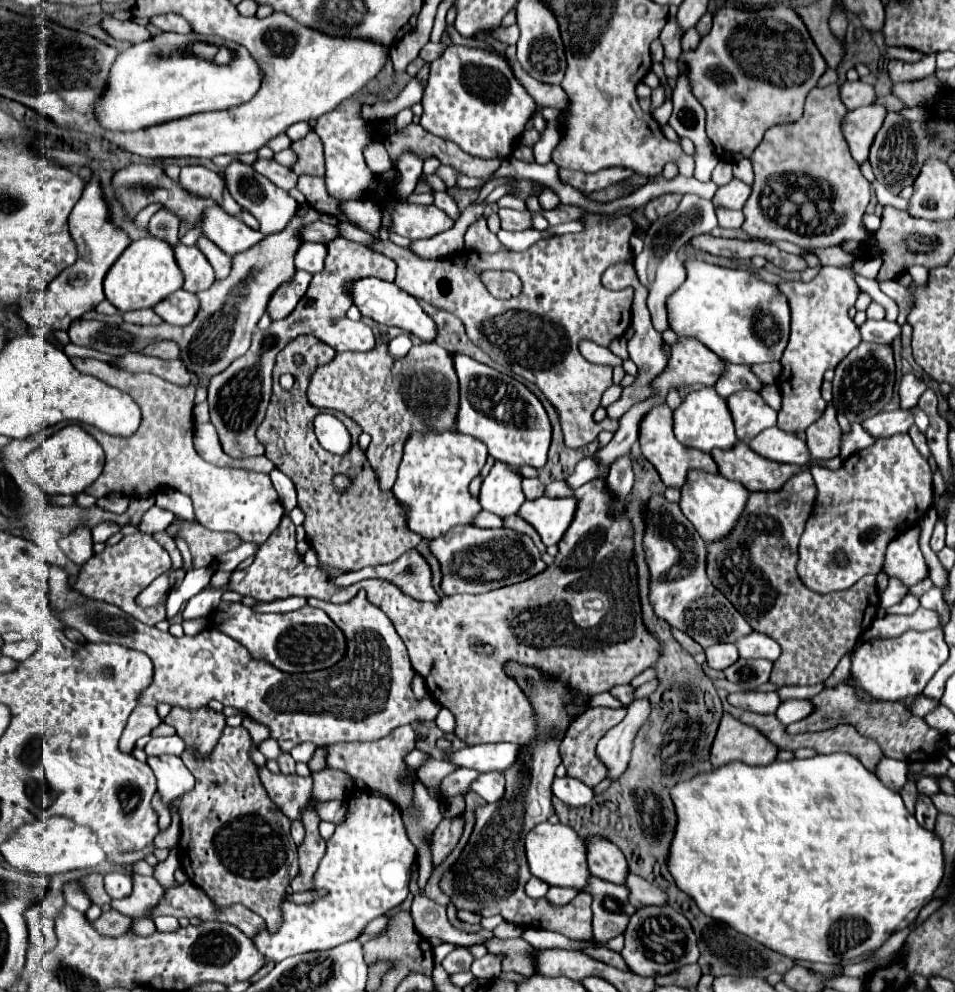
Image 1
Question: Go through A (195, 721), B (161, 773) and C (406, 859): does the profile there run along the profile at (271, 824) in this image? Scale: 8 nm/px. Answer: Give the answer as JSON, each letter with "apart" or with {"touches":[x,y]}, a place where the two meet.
{"A":{"touches":[210,753]},"B":{"touches":[192,776]},"C":{"touches":[281,920]}}

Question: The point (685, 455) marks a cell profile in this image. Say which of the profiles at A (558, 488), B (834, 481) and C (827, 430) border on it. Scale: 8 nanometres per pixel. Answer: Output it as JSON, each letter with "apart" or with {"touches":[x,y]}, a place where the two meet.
{"A":"apart","B":"apart","C":"apart"}

